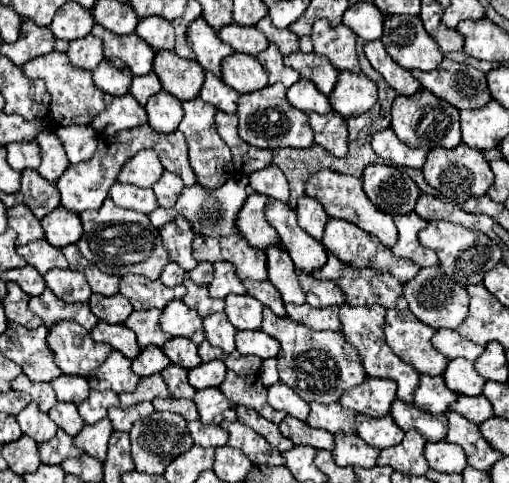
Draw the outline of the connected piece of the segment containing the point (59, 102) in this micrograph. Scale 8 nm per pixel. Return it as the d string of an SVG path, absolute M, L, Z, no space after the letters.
M50 52L38 56L22 66L22 72L28 78L42 78L46 82L46 90L50 92L50 116L56 124L70 126L70 124L90 124L98 112L104 108L104 92L98 90L92 82L92 72L74 68L66 54Z

